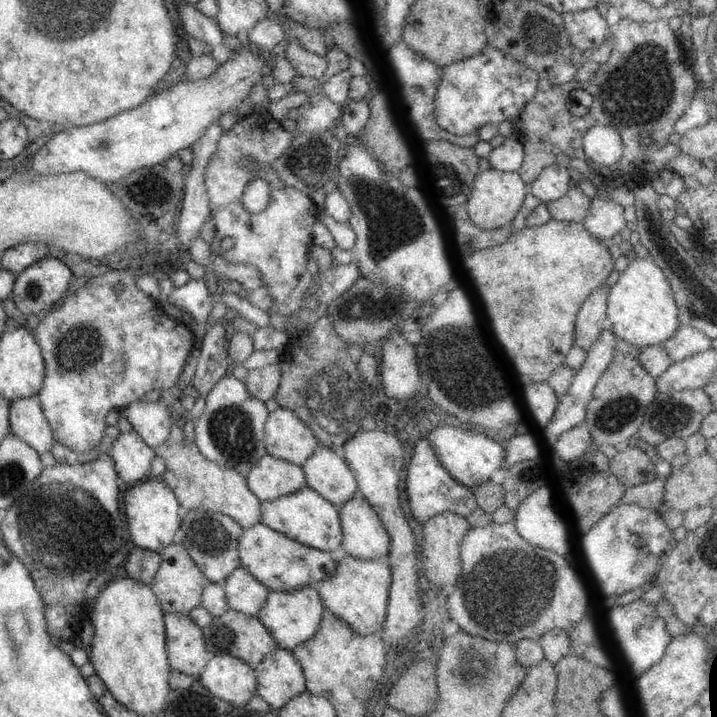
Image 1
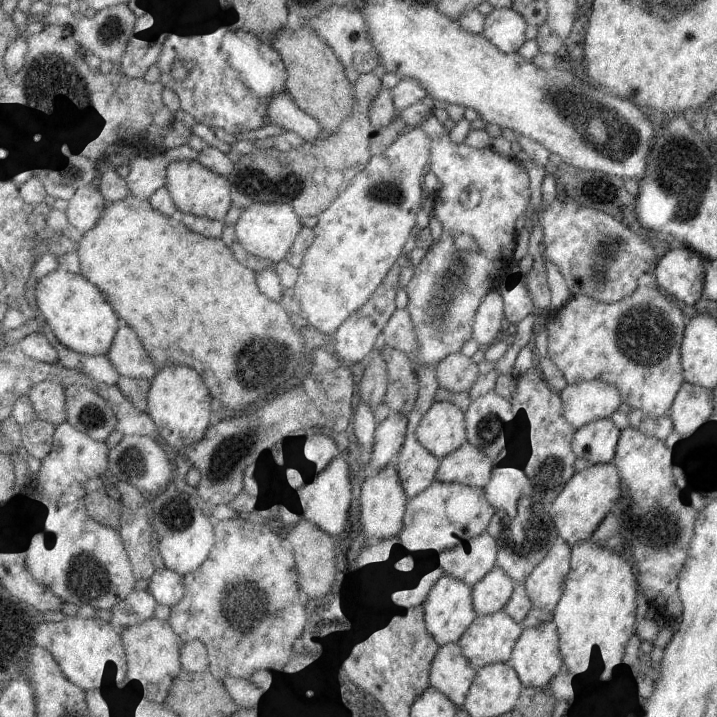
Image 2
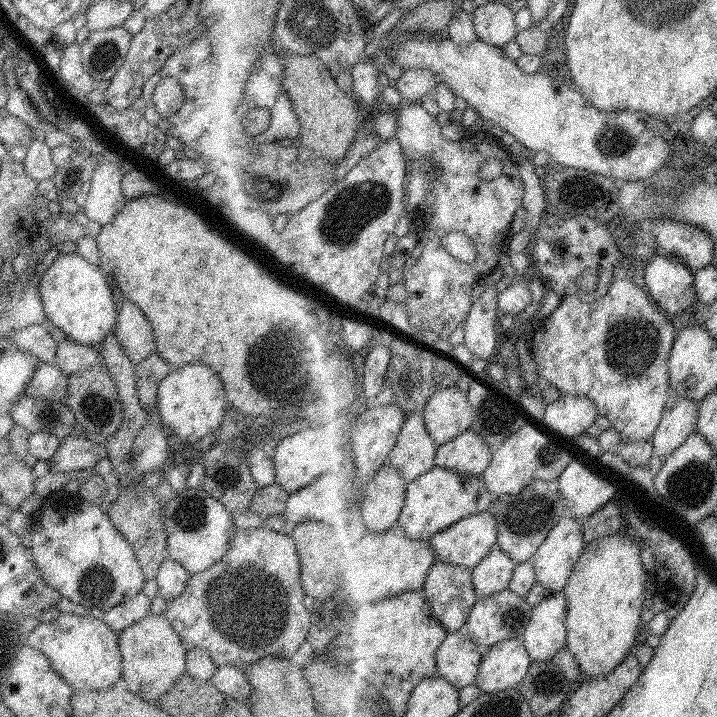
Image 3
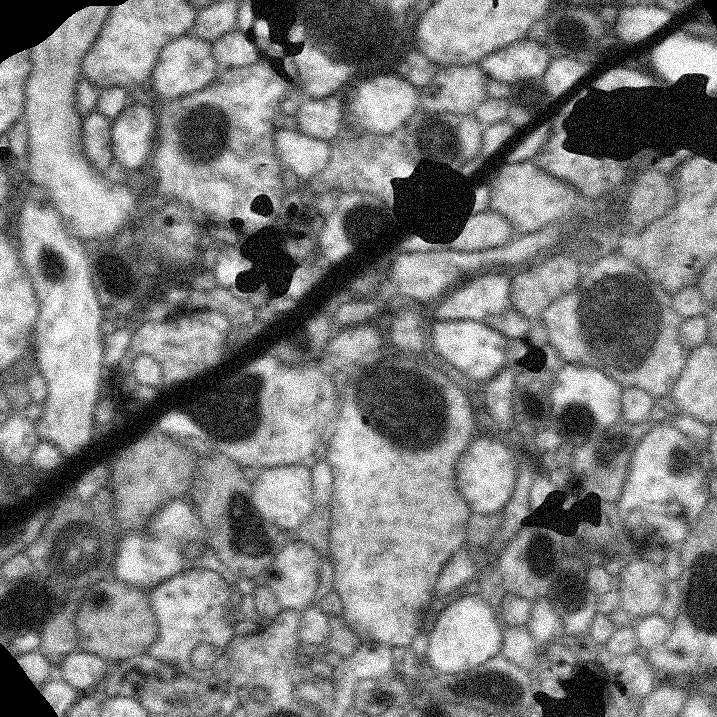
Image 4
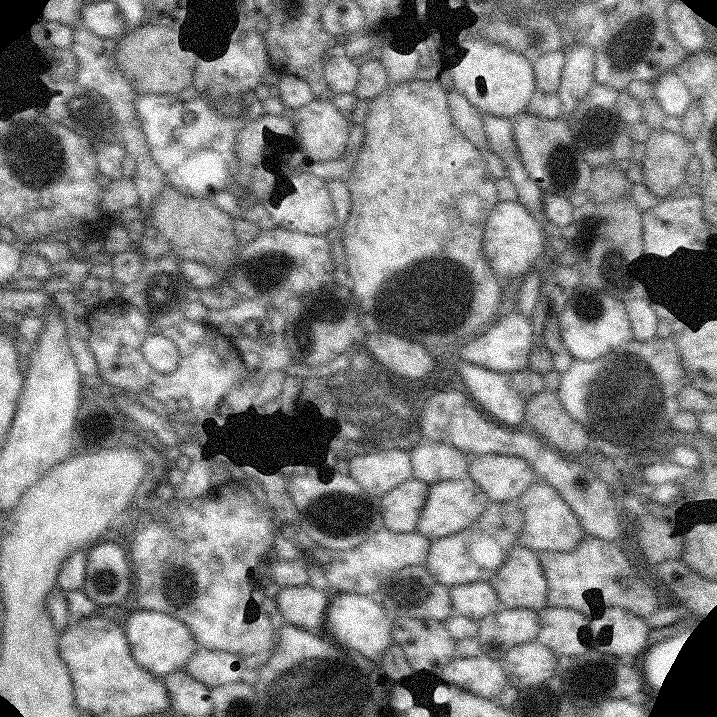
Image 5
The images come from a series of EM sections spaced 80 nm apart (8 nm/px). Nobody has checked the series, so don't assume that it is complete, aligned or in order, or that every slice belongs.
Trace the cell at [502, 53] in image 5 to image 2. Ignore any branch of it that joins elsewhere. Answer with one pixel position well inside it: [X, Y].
[83, 318]

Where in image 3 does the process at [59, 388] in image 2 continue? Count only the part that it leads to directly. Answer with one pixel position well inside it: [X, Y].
[50, 383]

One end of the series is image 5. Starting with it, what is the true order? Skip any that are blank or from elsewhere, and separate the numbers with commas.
5, 1, 4, 3, 2

